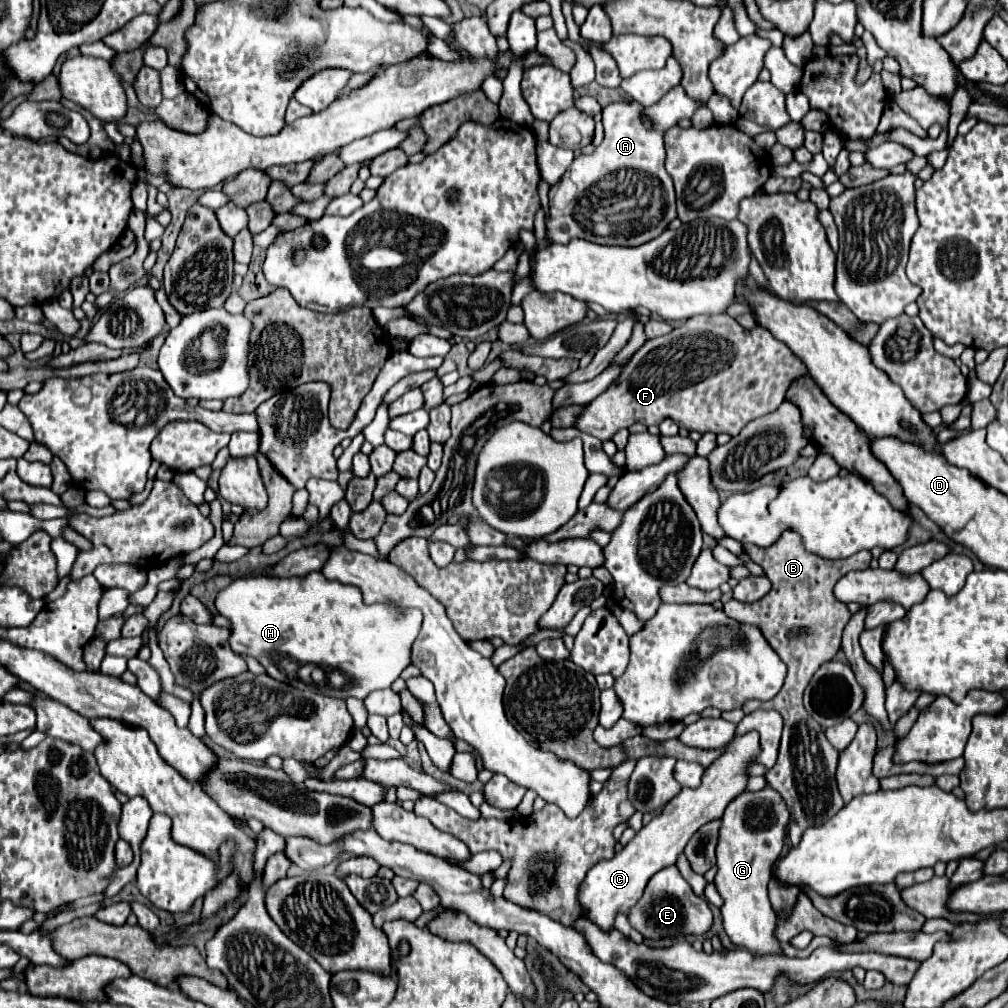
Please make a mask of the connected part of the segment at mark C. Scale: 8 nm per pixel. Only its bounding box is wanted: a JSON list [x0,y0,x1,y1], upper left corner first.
[578,731,760,931]

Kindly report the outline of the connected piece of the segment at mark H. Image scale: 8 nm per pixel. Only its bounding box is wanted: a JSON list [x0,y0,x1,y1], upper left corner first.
[216,571,422,699]

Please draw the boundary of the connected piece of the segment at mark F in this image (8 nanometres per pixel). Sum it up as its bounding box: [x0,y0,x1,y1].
[574,315,808,441]

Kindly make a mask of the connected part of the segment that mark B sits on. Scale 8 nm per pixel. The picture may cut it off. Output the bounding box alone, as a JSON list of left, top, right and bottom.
[724,531,872,845]

